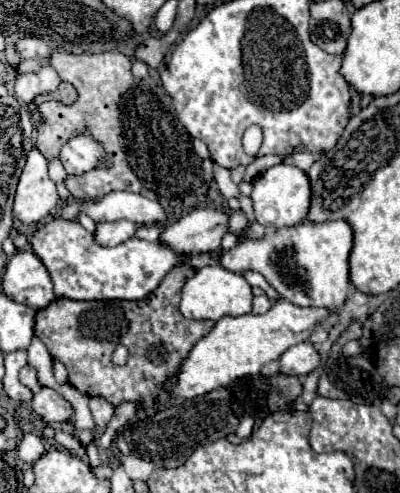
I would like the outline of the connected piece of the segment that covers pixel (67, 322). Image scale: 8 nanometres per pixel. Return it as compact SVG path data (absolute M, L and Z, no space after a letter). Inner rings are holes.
M190 265L174 267L162 283L144 299L140 301L74 301L74 299L56 299L46 309L36 313L36 327L34 333L44 341L50 355L62 361L70 373L70 385L76 387L80 393L90 397L104 397L112 407L120 407L122 403L138 403L138 409L150 409L156 403L156 397L162 393L168 379L176 377L180 371L180 363L188 357L188 351L212 331L214 321L190 321L184 319L174 305L180 289L184 287L186 279L190 279L196 271ZM118 345L126 345L130 355L126 365L114 365L112 353Z

